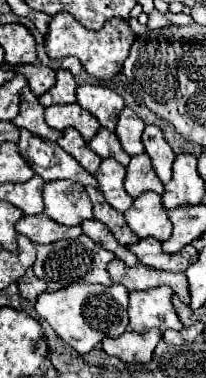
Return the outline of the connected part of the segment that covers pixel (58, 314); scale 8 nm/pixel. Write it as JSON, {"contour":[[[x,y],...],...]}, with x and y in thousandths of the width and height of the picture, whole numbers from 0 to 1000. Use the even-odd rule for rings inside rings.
{"contour":[[[354,751],[277,772],[209,772],[170,799],[170,820],[345,921],[432,931],[510,889],[568,894],[617,873],[617,794],[626,772],[587,751]]]}

